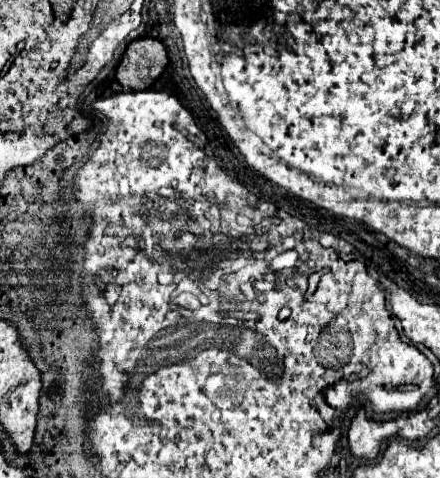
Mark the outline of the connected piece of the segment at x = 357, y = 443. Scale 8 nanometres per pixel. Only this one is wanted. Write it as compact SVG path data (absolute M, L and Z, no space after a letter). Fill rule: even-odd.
M359 411L349 427L347 439L351 453L357 459L375 459L379 455L379 445L391 438L392 434L391 425L367 419L365 413Z

